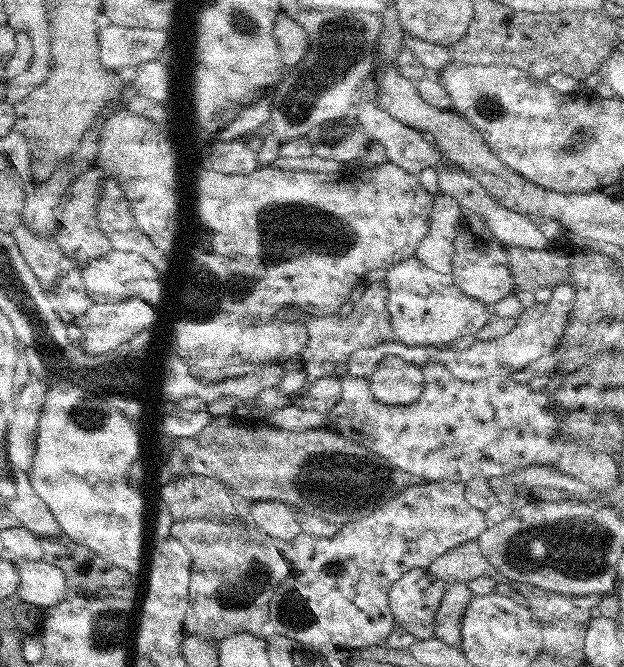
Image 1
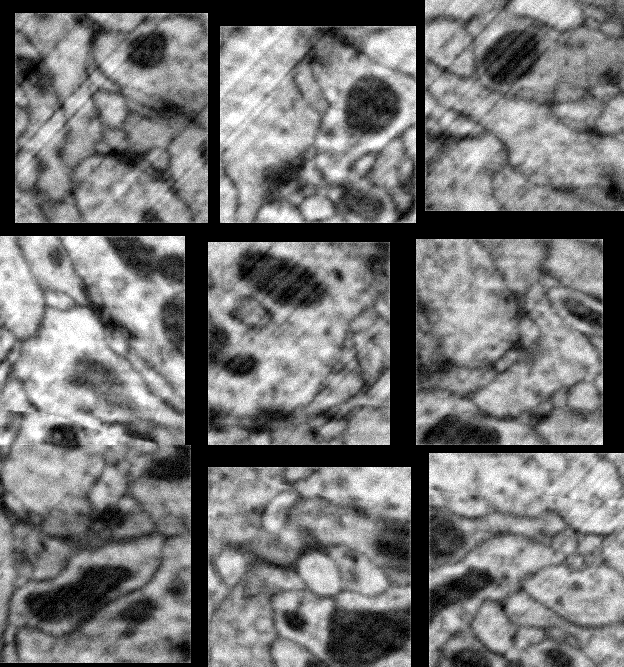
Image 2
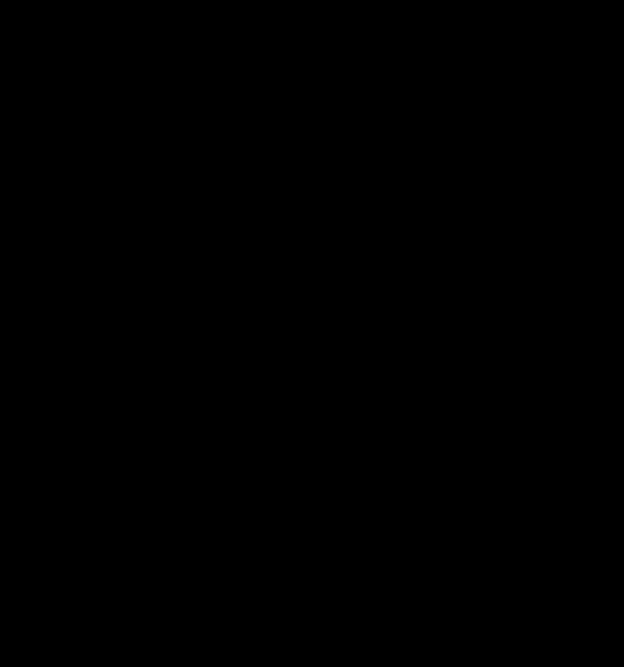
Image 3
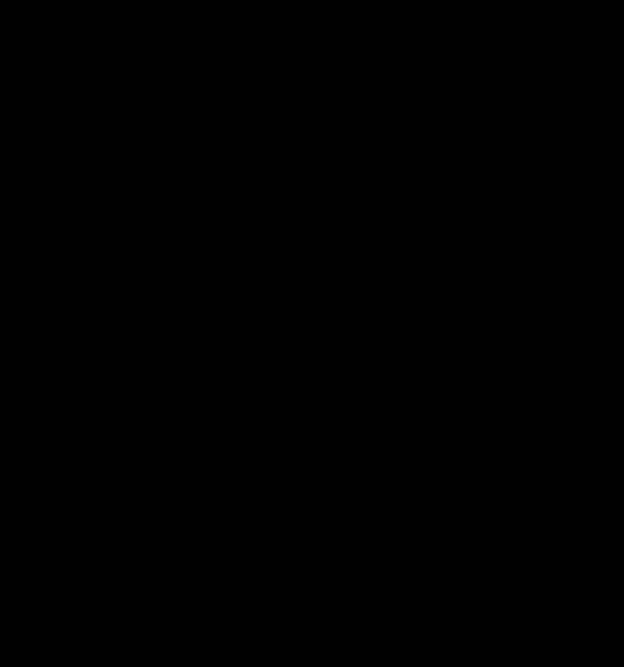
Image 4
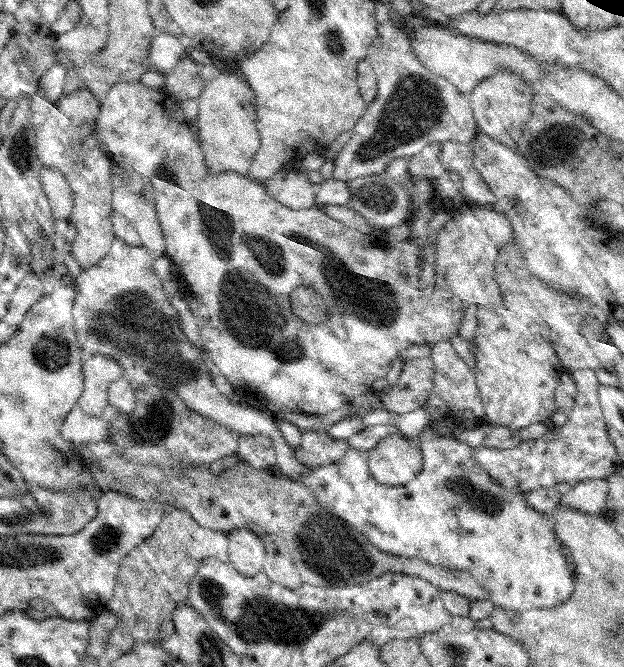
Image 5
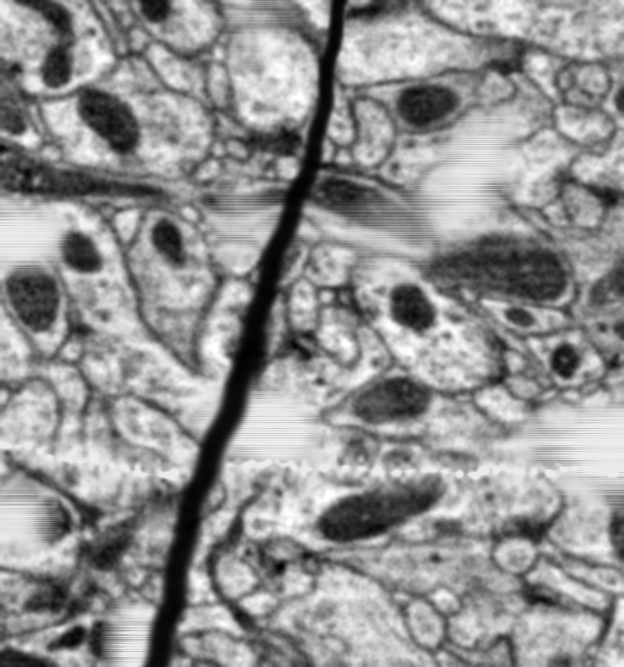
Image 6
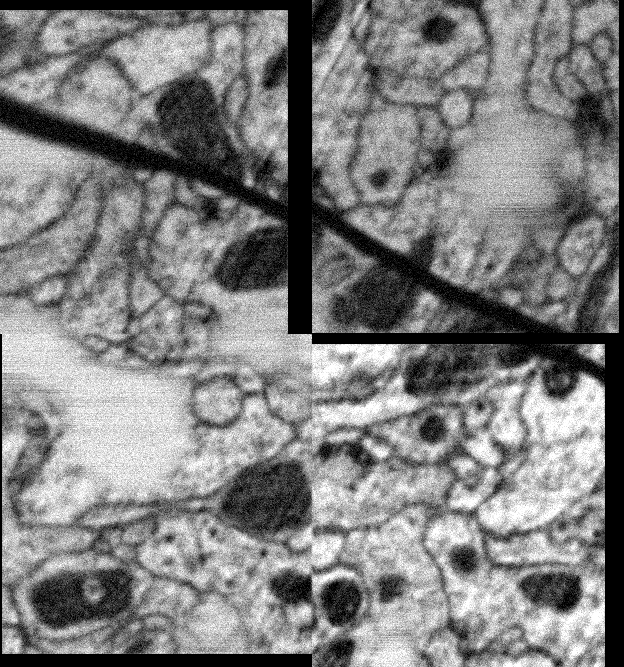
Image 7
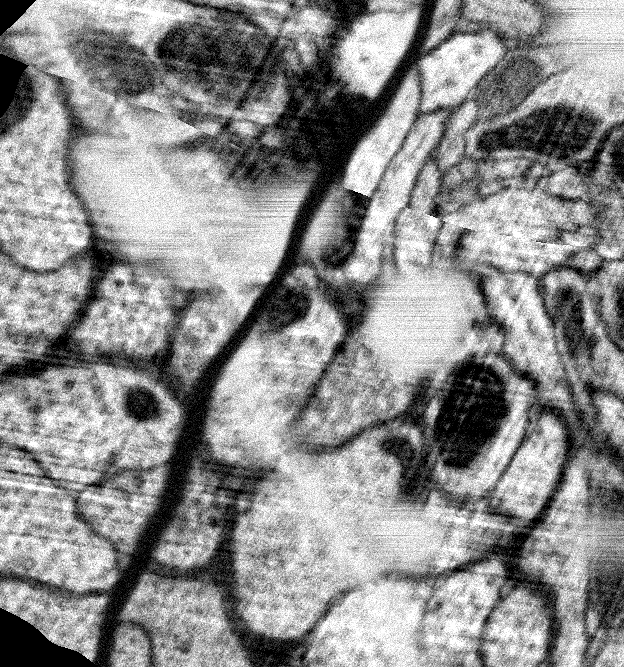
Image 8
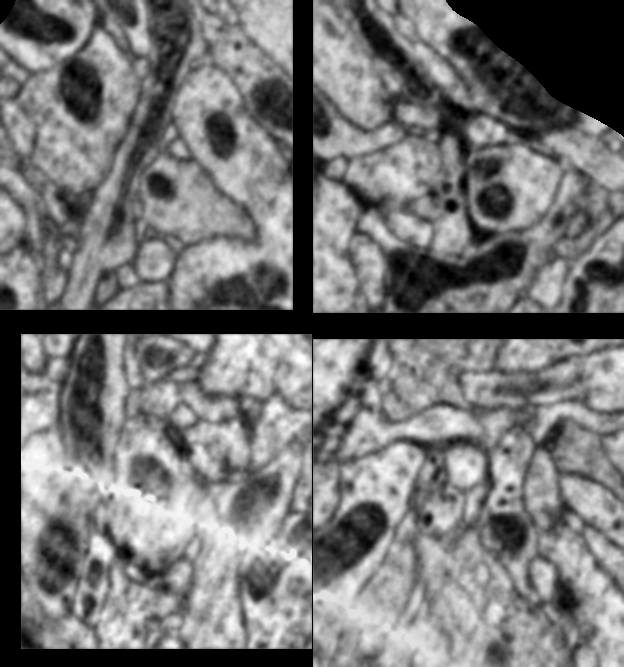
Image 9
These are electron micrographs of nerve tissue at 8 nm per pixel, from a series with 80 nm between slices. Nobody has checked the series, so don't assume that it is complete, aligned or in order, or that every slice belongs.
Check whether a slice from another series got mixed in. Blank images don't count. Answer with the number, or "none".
8

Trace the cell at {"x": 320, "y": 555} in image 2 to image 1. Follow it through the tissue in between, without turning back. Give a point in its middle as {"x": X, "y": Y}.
{"x": 276, "y": 519}

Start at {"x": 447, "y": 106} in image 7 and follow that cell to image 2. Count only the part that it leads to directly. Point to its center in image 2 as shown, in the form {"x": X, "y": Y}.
{"x": 112, "y": 107}

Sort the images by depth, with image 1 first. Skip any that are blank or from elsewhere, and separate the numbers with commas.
1, 7, 5, 2, 9, 6

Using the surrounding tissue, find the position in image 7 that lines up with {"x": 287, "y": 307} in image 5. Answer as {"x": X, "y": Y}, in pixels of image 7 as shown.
{"x": 352, "y": 277}

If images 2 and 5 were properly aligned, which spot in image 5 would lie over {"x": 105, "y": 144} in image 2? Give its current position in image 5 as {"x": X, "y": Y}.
{"x": 144, "y": 72}

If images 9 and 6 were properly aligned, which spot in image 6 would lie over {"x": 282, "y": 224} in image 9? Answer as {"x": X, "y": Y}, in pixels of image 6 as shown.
{"x": 144, "y": 352}

